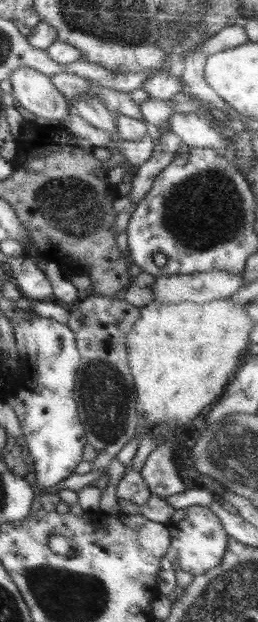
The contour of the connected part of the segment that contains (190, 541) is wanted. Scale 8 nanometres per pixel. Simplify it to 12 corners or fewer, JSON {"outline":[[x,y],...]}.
{"outline":[[205,506],[176,509],[157,586],[168,596],[177,569],[217,567],[229,536]]}

